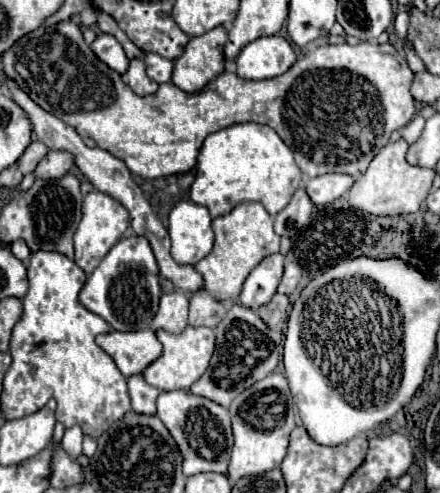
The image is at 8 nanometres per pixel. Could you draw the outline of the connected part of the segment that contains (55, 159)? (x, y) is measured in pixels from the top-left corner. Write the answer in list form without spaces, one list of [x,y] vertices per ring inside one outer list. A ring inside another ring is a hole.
[[[49,152],[35,168],[35,178],[61,178],[73,166],[69,152]]]

